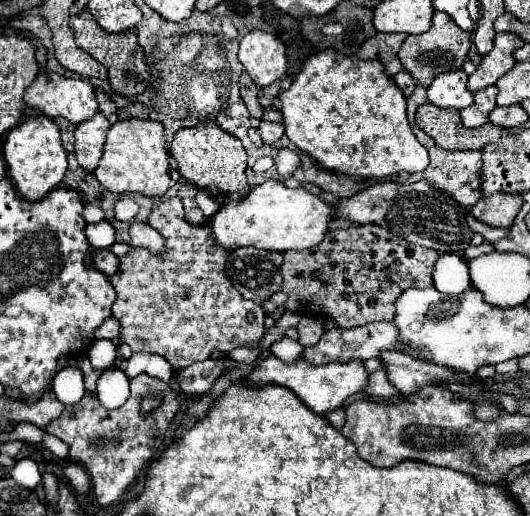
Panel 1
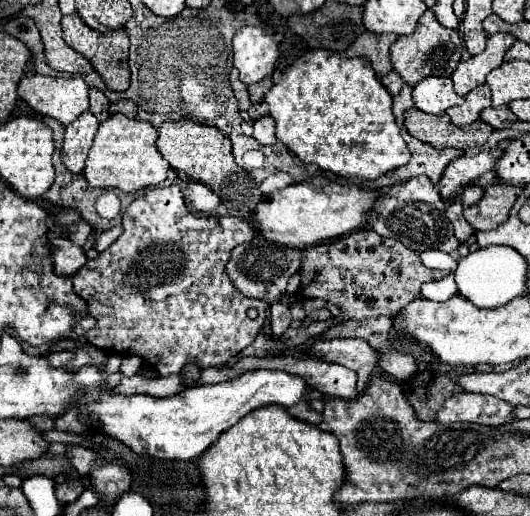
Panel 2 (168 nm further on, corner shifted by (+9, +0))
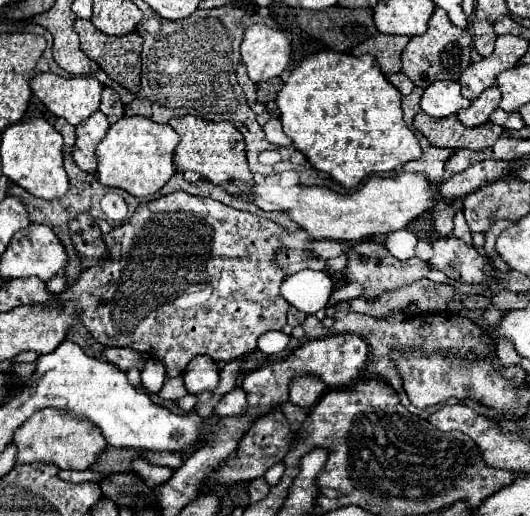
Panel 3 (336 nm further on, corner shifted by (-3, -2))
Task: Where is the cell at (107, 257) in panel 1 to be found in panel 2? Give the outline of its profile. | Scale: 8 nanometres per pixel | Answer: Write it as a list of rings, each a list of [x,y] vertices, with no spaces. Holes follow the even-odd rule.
[[[68,237],[52,239],[54,245],[54,271],[58,275],[74,275],[88,259],[80,245],[72,243]]]

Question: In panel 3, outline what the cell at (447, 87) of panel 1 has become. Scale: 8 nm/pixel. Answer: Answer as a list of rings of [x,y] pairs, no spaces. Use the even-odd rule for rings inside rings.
[[[434,81],[424,89],[420,99],[420,107],[430,117],[448,117],[458,113],[460,109],[470,107],[470,101],[462,97],[460,83],[456,81]]]

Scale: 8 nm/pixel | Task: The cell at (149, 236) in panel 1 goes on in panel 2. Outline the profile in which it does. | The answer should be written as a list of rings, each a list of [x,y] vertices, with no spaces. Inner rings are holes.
[[[118,225],[118,227],[112,227],[112,229],[108,229],[108,231],[104,231],[104,233],[100,233],[100,237],[96,239],[96,249],[102,253],[104,249],[108,249],[118,237],[120,237],[120,231],[122,231],[122,225]]]

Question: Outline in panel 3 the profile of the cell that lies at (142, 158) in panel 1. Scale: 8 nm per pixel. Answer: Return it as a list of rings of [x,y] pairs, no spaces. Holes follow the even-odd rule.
[[[120,117],[110,125],[106,137],[98,145],[98,181],[106,187],[118,187],[134,197],[148,197],[158,193],[174,175],[174,149],[178,145],[178,133],[166,123],[156,123],[148,117]]]

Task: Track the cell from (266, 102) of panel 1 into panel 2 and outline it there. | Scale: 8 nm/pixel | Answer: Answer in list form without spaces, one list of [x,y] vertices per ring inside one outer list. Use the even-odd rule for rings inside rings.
[[[264,77],[262,81],[258,81],[256,85],[250,85],[248,91],[250,91],[250,101],[256,105],[256,103],[262,103],[266,91],[272,87],[272,79],[270,77]]]

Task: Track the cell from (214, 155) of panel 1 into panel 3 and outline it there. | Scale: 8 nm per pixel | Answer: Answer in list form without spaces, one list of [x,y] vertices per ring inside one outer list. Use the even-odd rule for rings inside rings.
[[[194,115],[174,117],[168,123],[180,135],[180,143],[178,143],[176,153],[174,153],[176,169],[182,173],[184,171],[196,171],[206,181],[220,185],[230,195],[246,201],[246,197],[240,193],[248,193],[250,187],[254,185],[254,179],[252,179],[252,173],[250,173],[248,163],[246,163],[246,151],[244,151],[246,145],[242,143],[244,141],[242,133],[234,125],[230,125],[228,121],[212,123],[212,121],[204,121],[200,117],[194,117]]]

